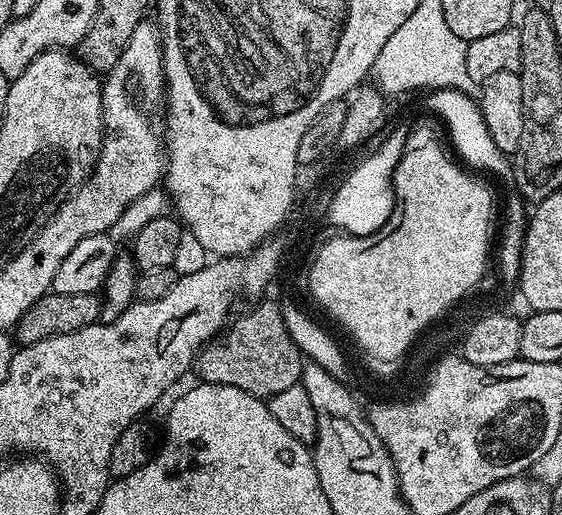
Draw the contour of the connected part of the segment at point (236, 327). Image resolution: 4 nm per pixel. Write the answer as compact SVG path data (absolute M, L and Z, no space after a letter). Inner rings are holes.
M259 300L248 314L236 317L218 336L211 339L200 350L193 363L193 374L200 383L221 384L241 388L241 392L249 392L254 398L268 399L277 396L277 392L285 392L285 388L300 385L303 377L305 359L303 353L293 344L293 336L289 336L289 328L285 328L285 320L280 303Z

